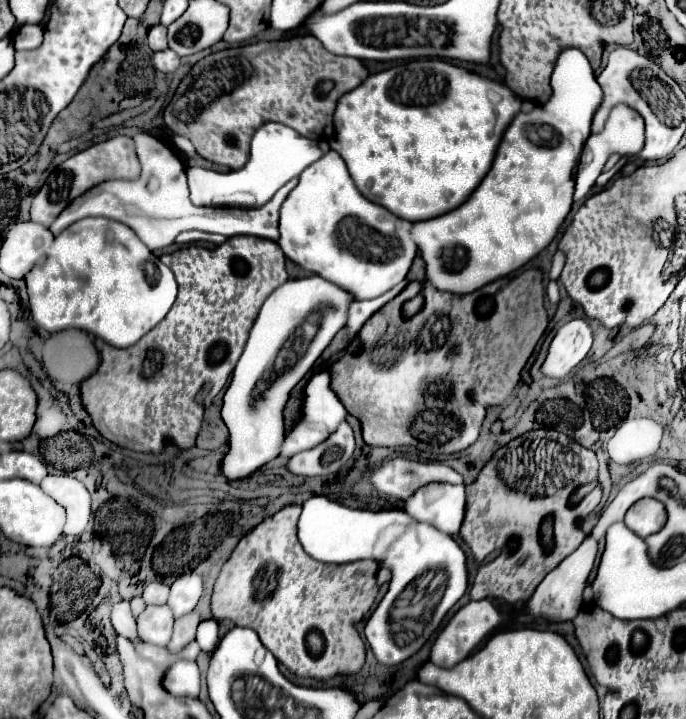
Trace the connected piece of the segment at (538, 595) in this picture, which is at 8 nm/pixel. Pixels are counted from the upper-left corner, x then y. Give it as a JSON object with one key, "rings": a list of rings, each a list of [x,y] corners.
{"rings":[[[587,536],[583,540],[583,544],[573,554],[569,554],[557,568],[553,568],[543,578],[543,582],[537,586],[535,594],[531,596],[531,600],[527,602],[527,608],[523,612],[533,614],[537,618],[551,620],[551,622],[567,622],[567,620],[573,620],[579,614],[579,608],[581,608],[581,592],[583,592],[585,582],[589,578],[589,572],[593,568],[595,556],[597,556],[597,542],[591,536]]]}

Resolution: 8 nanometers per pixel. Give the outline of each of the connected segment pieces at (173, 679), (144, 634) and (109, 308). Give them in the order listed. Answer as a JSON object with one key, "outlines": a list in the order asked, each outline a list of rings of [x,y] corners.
{"outlines":[[[[187,660],[175,662],[167,670],[167,674],[163,678],[163,686],[173,696],[197,698],[199,696],[199,688],[201,688],[201,678],[199,678],[197,664],[195,662],[187,662]]],[[[147,606],[137,618],[137,632],[143,642],[167,646],[173,632],[173,616],[167,606]]],[[[83,218],[65,228],[49,248],[45,260],[35,264],[25,276],[33,322],[47,332],[79,328],[103,338],[115,348],[129,348],[155,328],[171,310],[177,296],[173,272],[151,254],[151,250],[131,232],[131,228],[109,218]]]]}

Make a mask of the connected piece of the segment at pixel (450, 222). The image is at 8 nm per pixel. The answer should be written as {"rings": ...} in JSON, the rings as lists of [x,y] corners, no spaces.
{"rings":[[[567,48],[559,54],[550,85],[553,94],[545,104],[533,108],[529,116],[517,114],[513,118],[499,144],[489,174],[469,196],[469,200],[435,220],[413,224],[411,234],[427,264],[427,280],[437,290],[469,294],[513,270],[519,270],[533,256],[537,256],[549,246],[549,242],[557,236],[561,224],[565,222],[567,214],[571,212],[579,152],[587,136],[591,134],[591,118],[603,96],[595,80],[593,68],[589,66],[589,60],[577,48]]]}

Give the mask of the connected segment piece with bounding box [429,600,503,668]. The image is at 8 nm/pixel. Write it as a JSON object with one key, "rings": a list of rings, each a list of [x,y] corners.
{"rings":[[[479,600],[479,602],[469,602],[463,608],[459,608],[449,622],[445,624],[445,628],[439,632],[437,640],[431,646],[429,652],[429,662],[441,666],[441,668],[453,668],[455,664],[459,664],[461,660],[465,660],[473,648],[491,632],[499,626],[499,622],[503,620],[503,616],[497,612],[497,608],[489,602],[489,600]]]}

